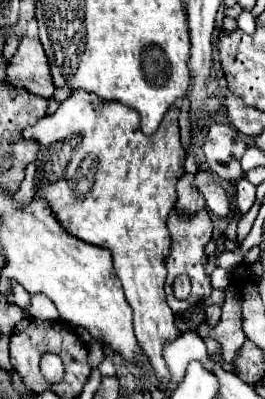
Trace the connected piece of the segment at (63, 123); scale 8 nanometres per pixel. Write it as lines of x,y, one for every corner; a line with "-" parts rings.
74,91
54,115
40,119
36,125
24,131
26,141
36,141
40,145
36,157
36,185
34,197
40,197
48,203
54,217
72,237
104,247
112,253
116,277
122,281
126,299
134,309
134,331
142,351
150,357
154,375
160,383
168,383
168,367
162,359
162,347
166,341
172,341
180,335
174,327
174,313
166,303
164,281
166,281
166,259
170,255
170,233
166,227
168,215
176,203
176,183
184,173
186,151
180,143
178,129
178,109
172,107
158,131
150,137
144,137
140,131
138,113
122,103
108,103
96,99
96,95
86,91

